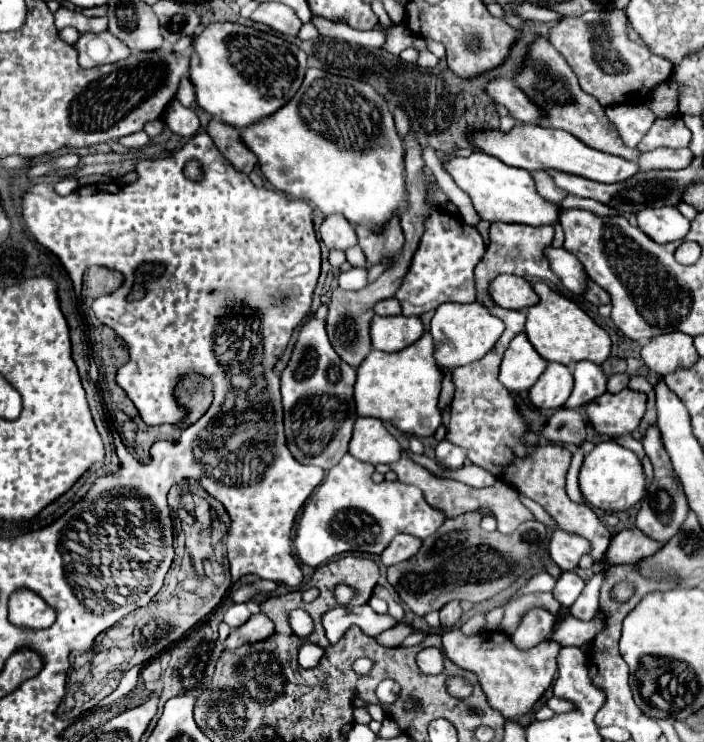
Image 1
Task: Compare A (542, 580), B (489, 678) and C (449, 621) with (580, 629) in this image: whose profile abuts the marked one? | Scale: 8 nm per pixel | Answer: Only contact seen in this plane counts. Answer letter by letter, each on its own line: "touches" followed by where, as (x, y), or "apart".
A: apart
B: touches (556, 641)
C: apart

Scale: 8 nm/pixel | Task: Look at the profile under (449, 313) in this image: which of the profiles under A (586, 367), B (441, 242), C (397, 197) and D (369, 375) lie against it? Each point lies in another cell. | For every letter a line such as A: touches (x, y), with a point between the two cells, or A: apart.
A: apart
B: touches (456, 302)
C: apart
D: touches (434, 350)

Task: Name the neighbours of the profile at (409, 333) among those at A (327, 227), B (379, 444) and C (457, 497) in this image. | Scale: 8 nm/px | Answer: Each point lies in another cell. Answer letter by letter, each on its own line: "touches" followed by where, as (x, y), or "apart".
A: apart
B: apart
C: apart

